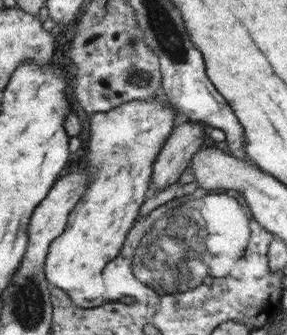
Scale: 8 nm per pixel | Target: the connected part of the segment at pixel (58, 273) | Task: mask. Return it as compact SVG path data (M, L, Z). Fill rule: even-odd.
M155 98L141 99L129 103L123 103L109 111L93 113L89 117L89 140L87 140L87 164L86 174L90 176L87 182L85 194L79 200L76 207L69 214L69 223L66 229L56 238L49 247L45 260L45 276L47 284L66 292L71 302L76 307L89 308L93 304L85 302L81 294L73 294L73 290L83 290L85 280L89 276L99 276L101 268L107 264L107 260L117 258L117 252L124 244L125 234L133 227L133 220L139 212L141 202L145 200L145 192L149 186L151 176L151 164L157 160L157 152L162 150L161 142L169 136L173 128L175 112Z

